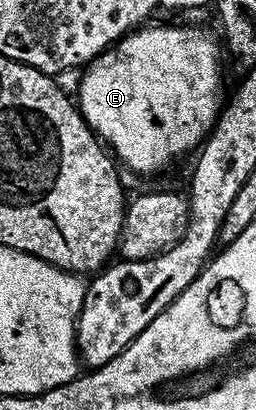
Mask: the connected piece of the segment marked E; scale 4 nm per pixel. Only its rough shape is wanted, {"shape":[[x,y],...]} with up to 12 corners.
{"shape":[[145,25],[80,72],[75,102],[133,171],[219,118],[217,43]]}

